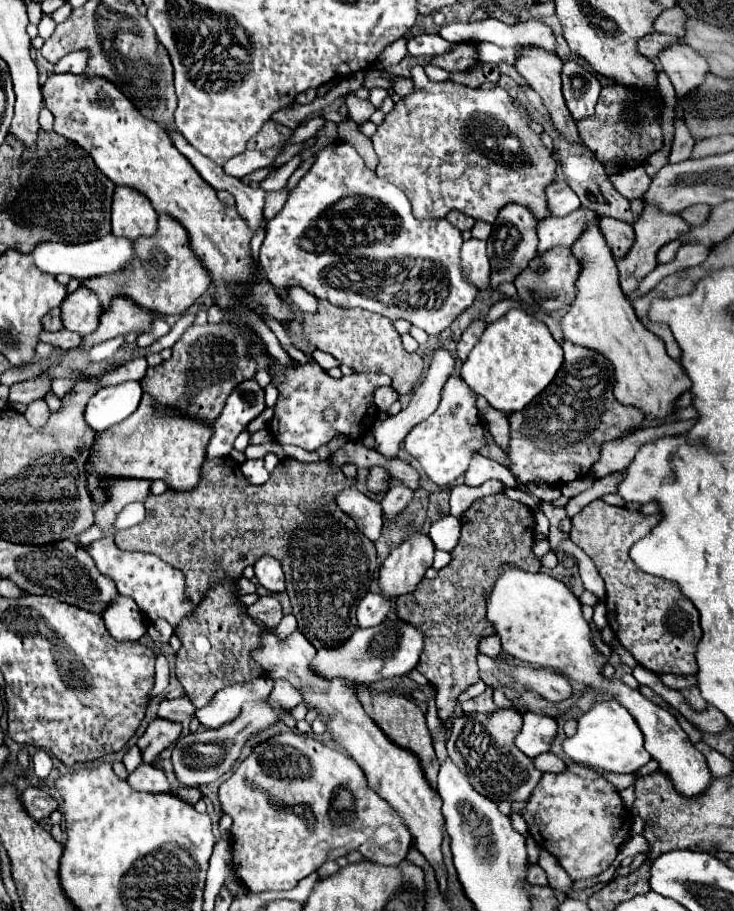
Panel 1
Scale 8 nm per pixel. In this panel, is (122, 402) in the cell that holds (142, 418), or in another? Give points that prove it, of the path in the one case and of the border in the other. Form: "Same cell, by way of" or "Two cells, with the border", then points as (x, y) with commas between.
Two cells, with the border (96, 434), (106, 431), (109, 427), (113, 427), (113, 425), (122, 423), (133, 415), (141, 402), (144, 392)

